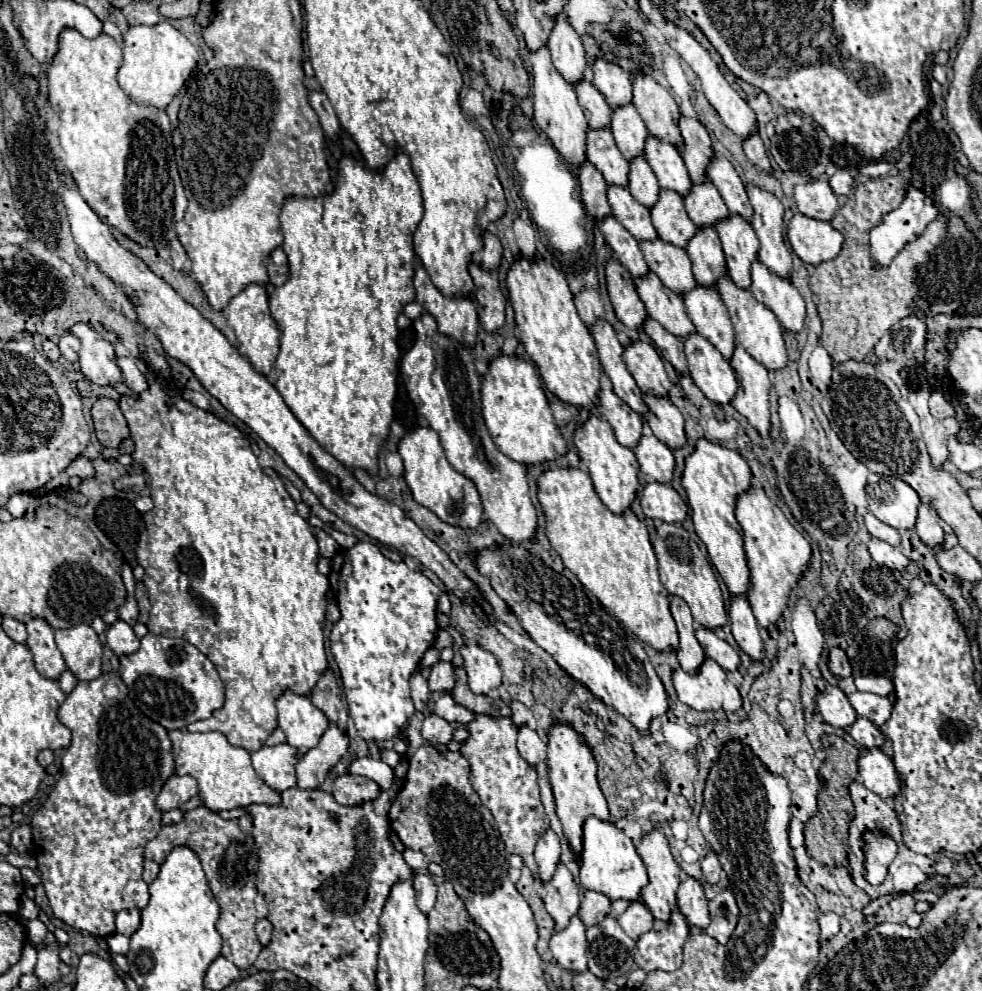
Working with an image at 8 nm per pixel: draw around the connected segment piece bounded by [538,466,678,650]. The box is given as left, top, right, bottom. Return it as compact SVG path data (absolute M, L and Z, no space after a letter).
M572 466L544 470L538 476L538 500L546 516L546 536L552 548L560 554L566 568L578 576L584 588L588 588L600 600L600 604L626 628L630 628L642 642L654 646L656 650L676 650L678 632L668 608L670 594L660 582L658 562L648 538L648 530L636 518L636 514L632 510L626 510L624 514L610 512L594 492L590 476L582 468Z

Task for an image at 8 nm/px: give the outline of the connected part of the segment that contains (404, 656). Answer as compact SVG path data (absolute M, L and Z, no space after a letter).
M356 542L352 548L338 550L338 554L332 558L332 570L328 574L328 580L340 608L340 620L334 622L334 628L330 632L330 650L340 668L344 694L358 736L368 742L394 738L414 714L408 680L418 670L422 654L436 640L436 600L442 590L422 572L408 568L404 562L388 560L378 550L378 546L370 542Z

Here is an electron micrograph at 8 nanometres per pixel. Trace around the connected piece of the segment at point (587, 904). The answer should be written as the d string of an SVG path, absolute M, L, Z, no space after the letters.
M586 890L582 896L582 904L578 910L578 916L586 926L594 926L596 922L602 922L604 916L608 916L612 910L612 900L596 890Z

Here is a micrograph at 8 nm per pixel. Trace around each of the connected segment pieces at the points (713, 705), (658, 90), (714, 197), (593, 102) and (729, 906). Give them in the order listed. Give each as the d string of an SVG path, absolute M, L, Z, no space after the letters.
M704 658L696 674L676 668L672 672L672 682L680 702L694 710L734 712L742 706L738 688L728 682L726 672L712 658Z
M638 72L632 78L632 104L642 116L650 134L664 142L672 142L676 148L682 146L678 118L680 110L672 94L662 88L650 74Z
M708 178L702 184L692 184L690 192L684 194L684 206L696 226L704 226L704 222L716 224L716 218L724 218L724 214L728 214L716 186Z
M578 80L574 84L578 102L586 114L590 128L604 128L608 126L608 118L612 116L612 108L608 106L604 94L588 80Z
M726 888L710 900L710 926L704 932L714 940L718 940L720 944L726 944L738 924L738 918L740 912L734 892Z

